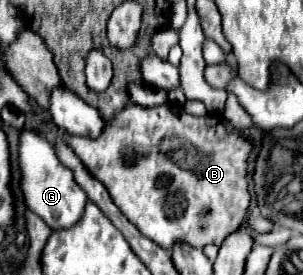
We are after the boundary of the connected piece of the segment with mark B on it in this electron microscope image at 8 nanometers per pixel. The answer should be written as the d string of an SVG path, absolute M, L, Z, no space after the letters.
M160 105L154 109L128 107L104 123L106 125L98 139L64 133L62 143L72 147L84 167L104 183L112 201L140 229L140 233L164 249L172 249L176 239L202 249L208 243L220 247L228 233L240 227L250 203L246 165L252 153L252 145L240 133L230 131L216 117L192 117L176 105Z

